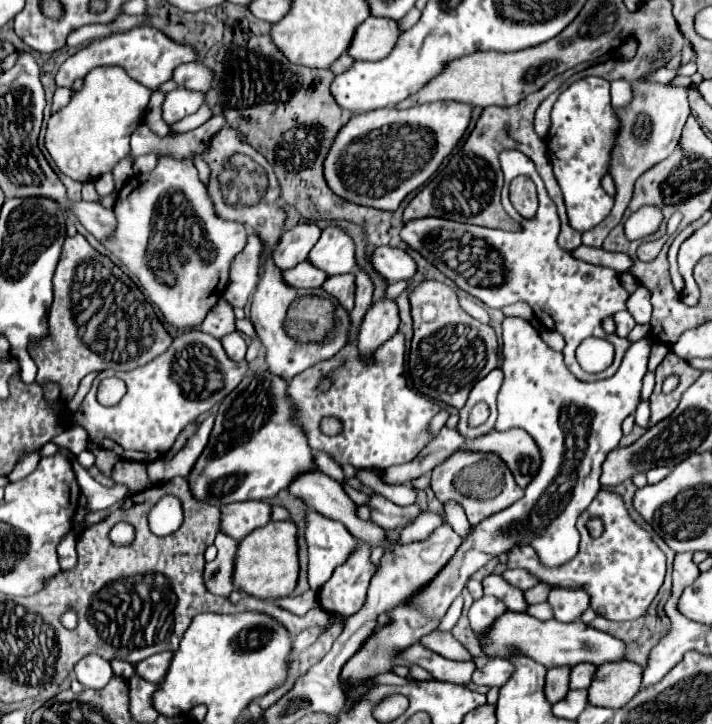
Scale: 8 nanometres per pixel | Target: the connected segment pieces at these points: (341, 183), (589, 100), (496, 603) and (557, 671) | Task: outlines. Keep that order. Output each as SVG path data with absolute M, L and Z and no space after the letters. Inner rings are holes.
M431 102L409 110L377 108L365 114L357 114L347 124L343 124L339 136L335 136L335 144L331 144L327 160L323 160L323 178L327 180L327 186L331 186L331 192L351 204L395 212L399 202L409 192L423 186L445 160L445 156L449 156L451 150L457 146L469 126L471 110L471 106L459 102Z
M603 78L573 82L559 94L553 106L551 128L545 142L553 162L555 178L565 196L569 224L579 232L585 232L599 224L613 208L613 198L607 196L599 184L601 176L607 174L617 130L619 120L615 118L611 108L609 82Z
M483 596L481 600L473 602L473 606L469 610L469 620L471 620L473 632L477 636L483 636L485 632L489 632L495 618L499 618L505 610L507 610L507 606L499 598L493 598L493 596Z
M555 666L547 670L545 678L545 694L551 704L563 700L563 696L569 690L569 666Z

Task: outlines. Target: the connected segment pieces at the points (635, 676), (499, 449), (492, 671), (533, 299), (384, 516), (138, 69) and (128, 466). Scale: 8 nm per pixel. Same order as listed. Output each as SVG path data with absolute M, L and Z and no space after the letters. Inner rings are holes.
M631 660L607 662L597 668L587 688L589 704L603 708L623 708L641 688L643 668Z
M511 428L505 432L491 430L481 438L467 440L461 450L497 454L513 472L515 482L521 488L525 488L535 478L541 466L541 454L535 440L525 430L519 428Z
M489 658L489 662L481 670L475 670L471 682L477 686L493 688L493 686L503 686L511 674L513 674L511 662L503 658Z
M503 150L499 154L499 162L505 176L501 202L507 214L523 226L521 232L491 230L491 228L459 224L455 220L443 220L443 218L419 218L419 220L407 222L401 228L403 242L415 252L419 252L437 270L441 270L447 278L451 278L461 290L479 298L489 308L503 308L519 300L527 302L533 308L537 320L547 330L553 328L563 334L567 342L563 350L565 364L579 380L593 382L593 380L613 376L631 342L627 338L619 338L617 334L605 334L601 328L601 320L607 316L613 316L617 310L625 310L625 300L629 292L621 286L619 274L613 268L581 262L573 258L567 250L559 248L557 208L551 202L543 186L543 180L535 170L535 164L519 150ZM519 174L529 176L537 186L539 208L533 218L523 218L509 202L509 182ZM589 336L605 338L615 346L613 364L599 374L583 372L575 357L577 346Z
M371 494L367 500L367 506L371 510L371 520L375 524L379 524L383 530L397 528L397 526L405 528L407 524L411 524L419 516L419 508L415 504L401 508L401 506L395 506L393 502L389 502L385 496L379 496L379 494Z
M139 26L133 28L129 32L121 32L121 34L113 34L101 40L91 42L89 46L81 48L77 54L73 54L71 58L67 58L57 74L57 86L63 88L71 88L73 82L77 78L85 78L89 70L97 68L97 66L121 66L133 80L141 82L143 86L155 90L159 84L171 80L173 70L179 64L185 62L193 62L195 60L195 50L191 46L185 44L177 44L173 40L169 40L163 32L159 32L157 28L149 28L149 26Z
M123 460L123 462L115 464L115 468L111 472L111 480L119 482L119 484L127 484L131 494L141 492L141 490L151 486L151 480L147 476L145 464L129 462L129 460Z

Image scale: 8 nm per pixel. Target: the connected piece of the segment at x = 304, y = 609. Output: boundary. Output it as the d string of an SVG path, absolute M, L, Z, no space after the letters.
M307 590L305 594L301 596L287 596L287 598L281 598L281 600L275 600L275 604L283 610L289 610L291 614L299 614L299 616L305 616L311 608L317 608L319 602L317 602L317 594Z

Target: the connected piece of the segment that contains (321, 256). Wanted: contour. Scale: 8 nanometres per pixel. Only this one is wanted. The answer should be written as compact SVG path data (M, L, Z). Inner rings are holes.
M329 226L323 230L307 260L327 276L347 274L355 268L355 244L341 228Z

